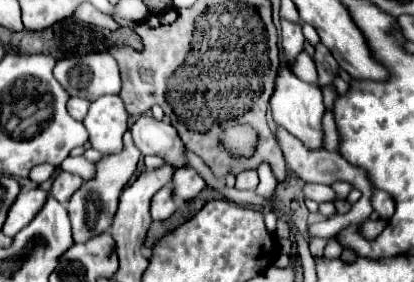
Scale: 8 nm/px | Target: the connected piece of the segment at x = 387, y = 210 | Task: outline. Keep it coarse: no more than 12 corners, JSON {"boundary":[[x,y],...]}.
{"boundary":[[373,190],[371,206],[389,220],[395,212],[393,198],[383,190]]}

